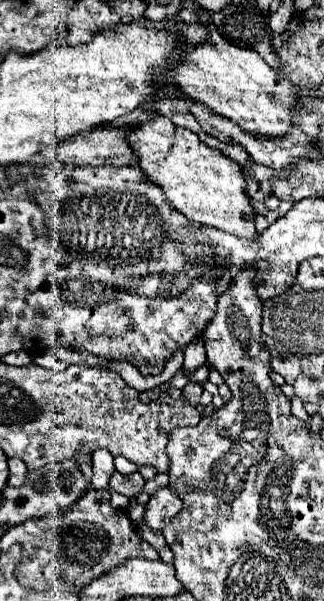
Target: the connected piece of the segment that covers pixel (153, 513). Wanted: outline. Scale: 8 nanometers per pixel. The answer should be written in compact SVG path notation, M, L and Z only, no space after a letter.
M162 487L150 497L150 501L146 505L144 521L154 531L162 531L162 527L168 523L168 519L172 515L176 515L180 511L180 507L182 507L182 503L180 503L178 495L170 487Z

